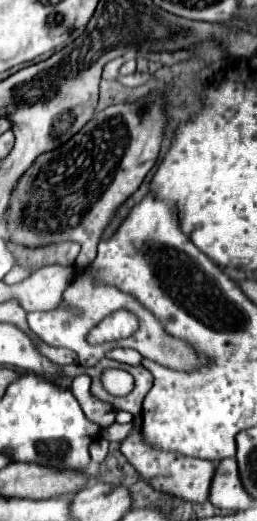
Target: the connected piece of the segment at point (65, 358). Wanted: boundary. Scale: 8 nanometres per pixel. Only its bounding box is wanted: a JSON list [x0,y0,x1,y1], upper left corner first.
[31,333,77,365]

